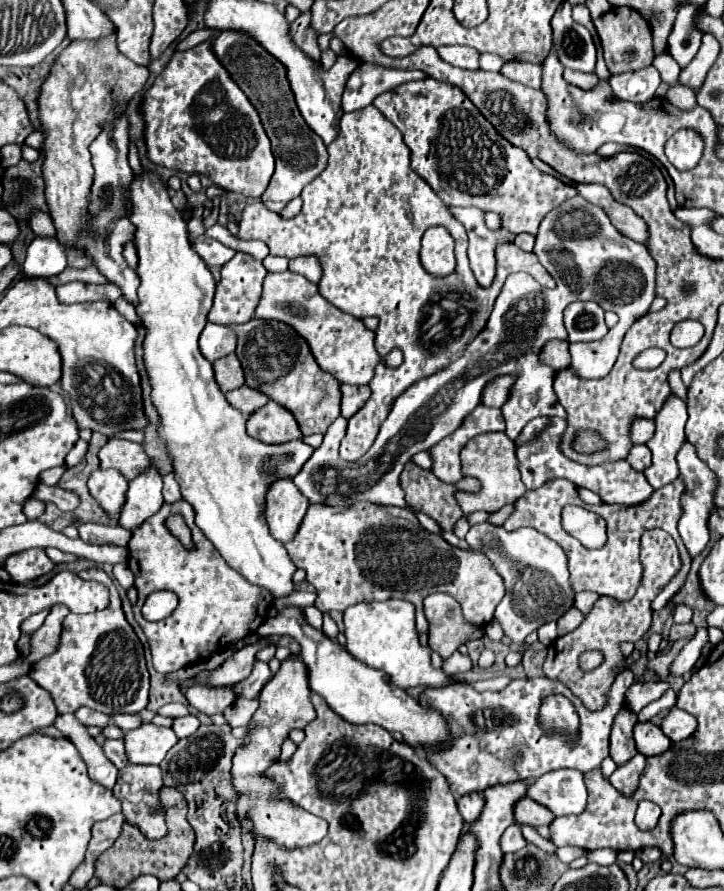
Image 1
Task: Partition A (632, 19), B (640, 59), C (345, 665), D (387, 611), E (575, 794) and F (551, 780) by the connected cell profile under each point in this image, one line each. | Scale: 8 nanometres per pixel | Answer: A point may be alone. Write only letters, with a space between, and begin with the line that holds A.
A B
C
D
E F

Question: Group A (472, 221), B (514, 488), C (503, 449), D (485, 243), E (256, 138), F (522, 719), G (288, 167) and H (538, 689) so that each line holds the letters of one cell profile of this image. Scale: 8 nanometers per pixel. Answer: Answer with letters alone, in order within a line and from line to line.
A D
B C
E
F H
G

